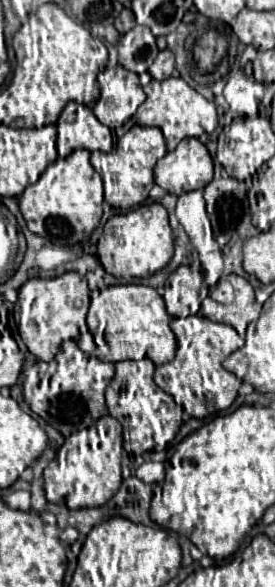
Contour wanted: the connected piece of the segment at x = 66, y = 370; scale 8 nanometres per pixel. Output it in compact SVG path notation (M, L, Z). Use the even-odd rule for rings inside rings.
M65 341L61 345L61 353L57 353L57 357L53 361L49 363L37 361L31 367L25 367L25 371L23 371L23 397L33 413L43 417L49 425L53 425L57 431L61 431L65 437L69 437L73 431L87 429L89 425L93 425L99 417L103 417L107 413L103 393L105 393L105 387L109 385L109 381L113 379L113 375L115 375L113 363L105 363L105 361L99 361L97 357L83 353L75 341Z

